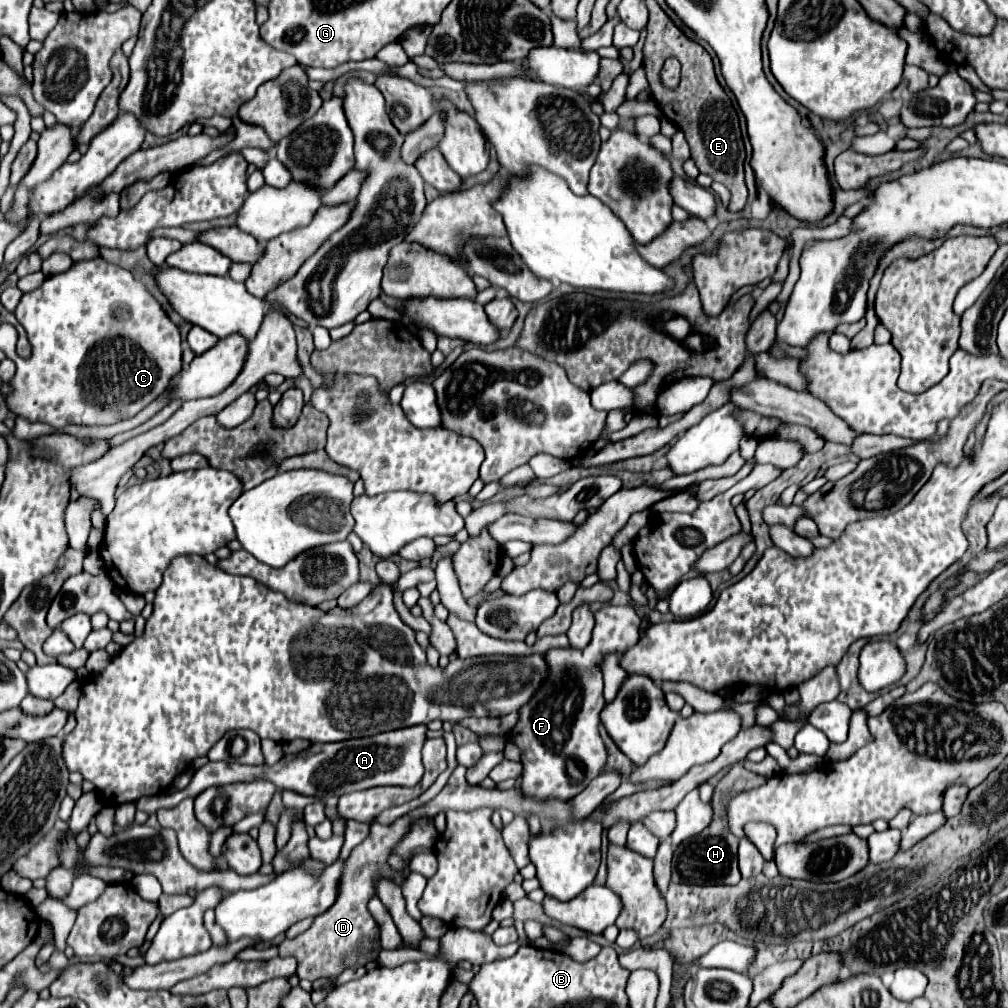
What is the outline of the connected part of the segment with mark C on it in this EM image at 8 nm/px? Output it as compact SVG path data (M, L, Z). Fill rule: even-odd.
M101 258L75 262L67 272L55 274L51 278L45 278L45 282L37 290L23 294L23 298L21 298L17 310L15 310L15 316L19 320L19 324L25 328L25 332L27 332L27 340L31 344L31 356L29 358L9 356L15 362L17 372L11 378L13 392L7 396L5 402L7 402L7 408L13 414L17 414L17 416L21 416L21 418L25 418L29 422L45 422L45 424L49 424L51 428L57 428L57 430L65 428L69 424L79 424L79 426L115 424L115 422L121 422L125 418L135 416L137 412L141 412L151 400L155 400L167 388L169 380L181 372L181 336L179 336L179 328L167 318L167 314L161 310L157 300L145 290L145 286L141 282L137 282L133 278L133 274L129 270L125 270L121 266L115 266L115 264L107 264Z

